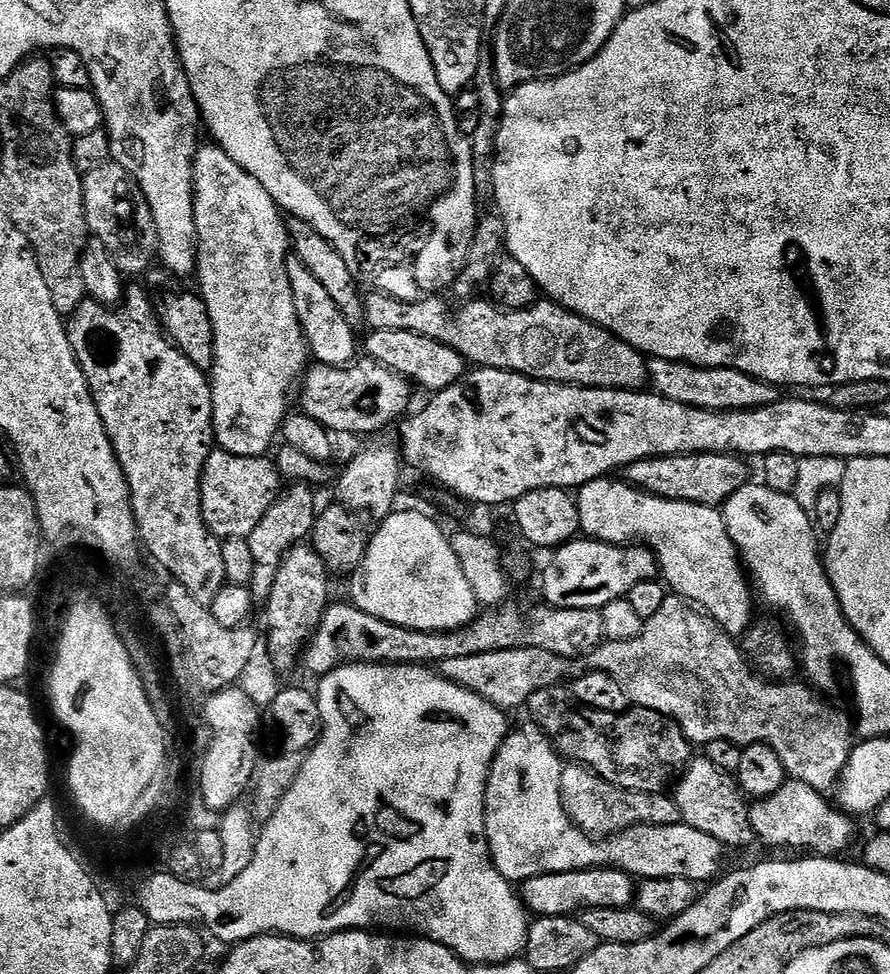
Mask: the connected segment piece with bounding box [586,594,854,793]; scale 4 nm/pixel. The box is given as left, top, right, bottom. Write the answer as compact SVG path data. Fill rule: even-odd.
M672 594L664 599L662 607L659 608L658 614L654 614L654 618L644 621L644 628L638 634L638 638L627 640L626 642L607 641L594 649L588 657L586 664L589 669L597 672L605 672L610 674L610 678L614 678L614 682L618 682L618 686L622 686L622 690L626 690L626 698L637 708L645 708L646 710L654 710L658 714L668 716L682 730L682 734L686 734L688 743L693 746L703 746L710 742L734 742L741 746L749 744L765 744L770 746L770 750L774 750L774 754L778 754L778 758L782 760L782 766L785 773L791 779L798 782L806 782L806 786L810 786L814 790L827 793L829 790L835 789L836 781L839 780L842 770L846 766L846 762L850 758L850 754L854 751L854 720L851 715L849 717L840 708L835 708L832 704L827 704L823 695L817 694L807 683L801 682L766 682L765 677L757 674L752 665L748 663L743 652L740 651L739 643L733 637L727 636L723 630L716 624L711 616L703 611L697 610L693 605L683 601L679 596Z

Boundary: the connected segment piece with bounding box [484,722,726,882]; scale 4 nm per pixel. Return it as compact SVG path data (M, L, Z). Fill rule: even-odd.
M525 722L517 732L516 729L509 731L494 758L486 786L484 825L494 866L509 882L523 882L535 876L577 872L587 868L616 868L619 872L627 872L629 876L640 880L685 876L687 880L712 882L721 875L720 867L723 866L726 855L724 845L710 838L710 834L702 834L702 830L694 830L683 822L674 826L639 824L627 828L625 832L619 832L617 836L600 839L586 835L573 824L564 809L560 793L563 769L562 757L556 752L556 747L548 741L541 728L531 722Z

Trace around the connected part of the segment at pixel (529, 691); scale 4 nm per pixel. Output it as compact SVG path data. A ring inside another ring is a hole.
M511 648L483 652L466 658L450 658L438 666L438 672L450 682L462 686L467 692L478 694L495 708L511 710L523 709L538 690L563 685L573 675L572 668L573 661L550 654L541 648Z

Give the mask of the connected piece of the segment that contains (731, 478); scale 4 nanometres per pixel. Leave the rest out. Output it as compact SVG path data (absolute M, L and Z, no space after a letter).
M693 452L686 456L654 456L650 460L639 460L626 469L627 483L640 488L651 496L667 500L685 500L705 504L711 508L723 506L738 490L750 482L748 468L743 459L735 454L722 452Z

